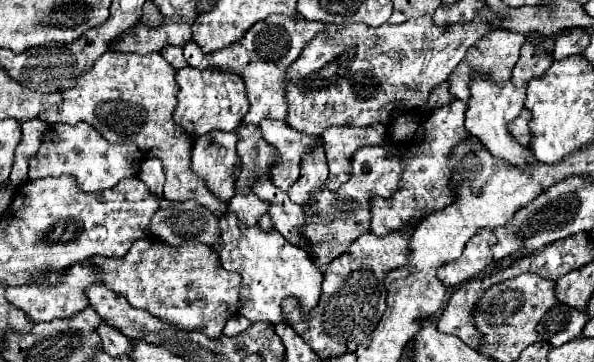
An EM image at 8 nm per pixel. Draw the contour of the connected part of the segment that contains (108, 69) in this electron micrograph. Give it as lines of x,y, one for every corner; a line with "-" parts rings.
105,52
105,56
97,58
93,68
89,72
83,72
77,78
77,84
69,90
61,90
63,102
59,106
53,106
45,112
39,114
39,120
57,124
77,124
77,122
87,122
91,124
101,136
109,142
131,142
135,144
145,158
159,158
163,162
163,172
167,176
165,182
165,198
175,200
175,202
185,202
185,200
195,200
197,204
205,206
211,212
225,212
229,202
219,200
217,196
211,196
211,190
207,188
205,180
193,174
191,170
191,148
193,148
193,138
183,130
173,124
173,108
177,106
177,82
173,80
173,68
165,64
165,58
161,54
149,54
149,56
123,56
119,52

